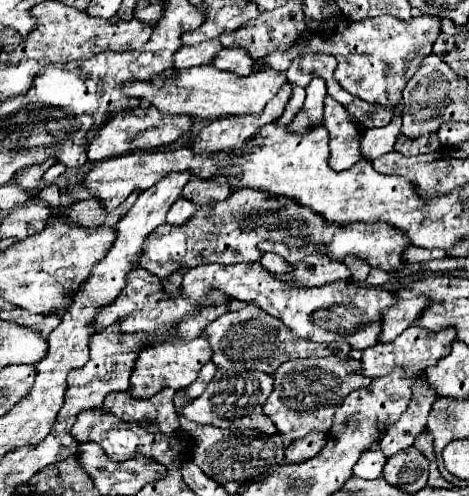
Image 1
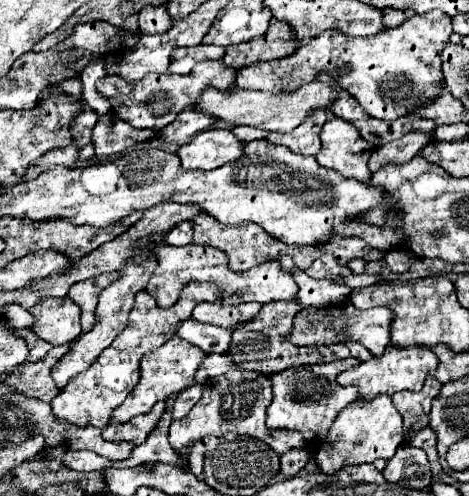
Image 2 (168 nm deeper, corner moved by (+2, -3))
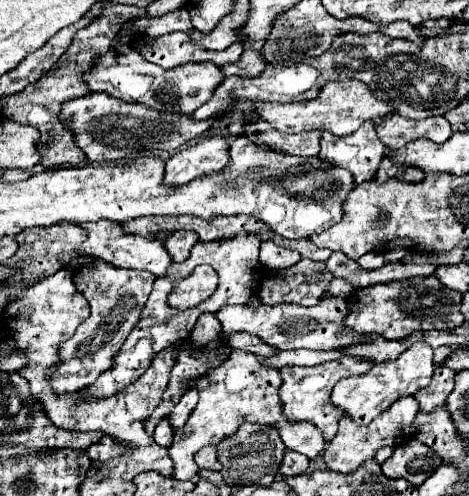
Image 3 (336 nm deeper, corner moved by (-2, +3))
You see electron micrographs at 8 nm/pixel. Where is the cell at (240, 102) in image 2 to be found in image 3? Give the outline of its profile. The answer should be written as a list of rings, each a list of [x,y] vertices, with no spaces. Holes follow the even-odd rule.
[[[340,80],[340,82],[328,82],[324,90],[320,90],[320,96],[316,100],[306,102],[292,102],[292,104],[276,104],[276,102],[264,102],[256,114],[270,122],[276,130],[298,134],[308,130],[328,130],[336,136],[348,136],[356,132],[364,122],[372,122],[378,126],[386,116],[396,114],[396,108],[388,102],[374,96],[374,92],[364,86],[360,80]]]

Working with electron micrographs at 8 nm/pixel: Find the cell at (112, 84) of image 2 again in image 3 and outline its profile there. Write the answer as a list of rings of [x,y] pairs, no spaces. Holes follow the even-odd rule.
[[[120,40],[112,42],[112,48],[106,54],[94,58],[92,68],[82,74],[82,80],[88,84],[92,92],[100,92],[108,88],[108,94],[122,98],[126,102],[144,102],[146,106],[156,106],[156,110],[176,110],[190,114],[200,108],[208,98],[212,98],[214,88],[222,82],[220,68],[212,62],[198,62],[198,64],[184,64],[170,70],[148,62],[140,56],[130,44]]]

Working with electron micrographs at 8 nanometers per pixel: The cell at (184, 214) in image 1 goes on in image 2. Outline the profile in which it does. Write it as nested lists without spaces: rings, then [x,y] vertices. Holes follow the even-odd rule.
[[[186,220],[182,224],[176,224],[166,236],[164,236],[164,244],[170,246],[184,246],[192,242],[192,224]]]

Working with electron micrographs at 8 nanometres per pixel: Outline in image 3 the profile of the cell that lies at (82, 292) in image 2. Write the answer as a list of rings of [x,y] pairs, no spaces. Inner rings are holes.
[[[100,260],[76,268],[74,284],[92,306],[92,314],[82,322],[76,334],[68,342],[64,342],[64,346],[60,346],[62,362],[52,374],[52,388],[58,394],[82,390],[84,386],[94,384],[104,370],[110,370],[114,356],[120,352],[124,340],[140,320],[140,312],[146,306],[154,280],[156,276],[152,272],[124,270],[108,266]]]

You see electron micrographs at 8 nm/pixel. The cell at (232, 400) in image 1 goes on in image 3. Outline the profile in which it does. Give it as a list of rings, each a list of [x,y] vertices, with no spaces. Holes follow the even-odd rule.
[[[232,350],[228,362],[224,366],[208,372],[202,380],[196,382],[200,400],[190,414],[188,422],[174,432],[174,442],[168,448],[170,458],[174,462],[174,478],[178,480],[192,480],[198,472],[194,462],[194,454],[208,446],[218,444],[220,440],[236,434],[242,422],[260,422],[268,426],[276,426],[288,450],[296,450],[310,460],[314,460],[324,450],[322,432],[310,422],[290,422],[282,414],[282,402],[278,398],[278,388],[282,384],[278,368],[262,364],[254,354],[244,350]]]

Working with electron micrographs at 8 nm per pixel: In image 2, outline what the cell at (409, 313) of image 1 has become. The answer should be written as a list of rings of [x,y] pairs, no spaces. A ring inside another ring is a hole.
[[[348,304],[346,308],[334,308],[330,312],[330,316],[316,312],[316,308],[308,308],[308,312],[304,312],[304,316],[294,318],[290,342],[296,346],[322,346],[322,344],[336,344],[336,342],[352,340],[352,342],[358,342],[364,348],[368,348],[372,354],[380,356],[380,354],[384,354],[384,348],[390,344],[392,318],[394,318],[394,312],[384,306],[358,310]]]

